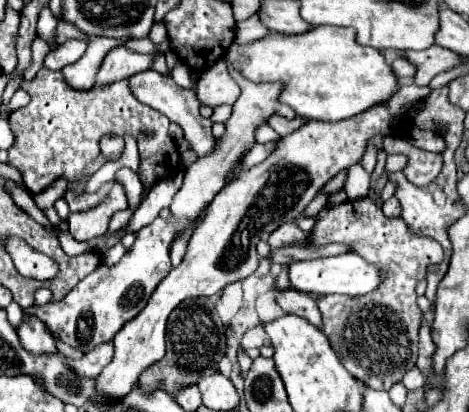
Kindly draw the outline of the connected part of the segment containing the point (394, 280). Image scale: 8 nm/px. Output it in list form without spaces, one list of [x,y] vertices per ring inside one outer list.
[[[368,198],[326,206],[318,214],[312,230],[314,246],[344,242],[352,246],[364,260],[380,266],[386,278],[380,290],[364,296],[348,298],[342,294],[320,296],[318,306],[324,320],[324,334],[340,356],[344,368],[374,390],[390,390],[392,384],[402,382],[406,370],[416,366],[418,360],[418,332],[422,326],[422,310],[416,304],[416,284],[426,278],[428,264],[442,260],[442,250],[430,238],[420,238],[404,226],[400,218],[386,218],[384,212],[370,204]]]

